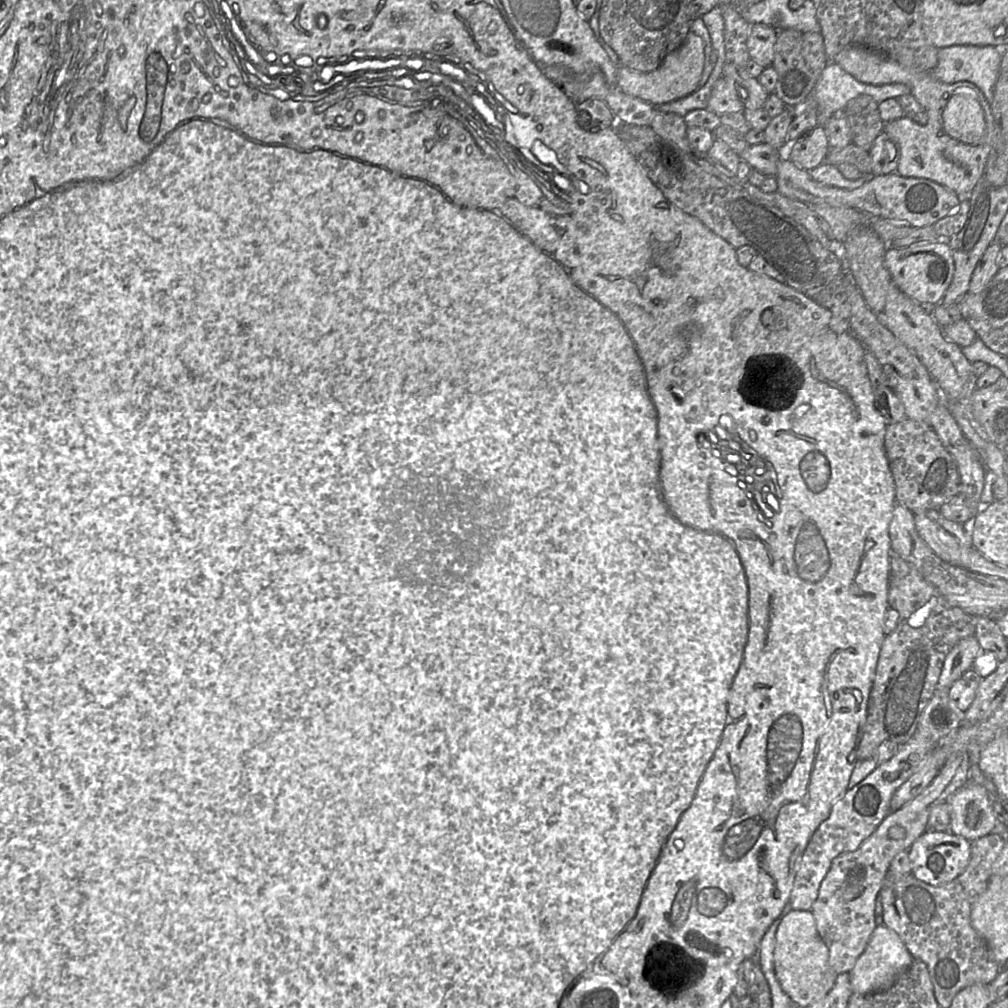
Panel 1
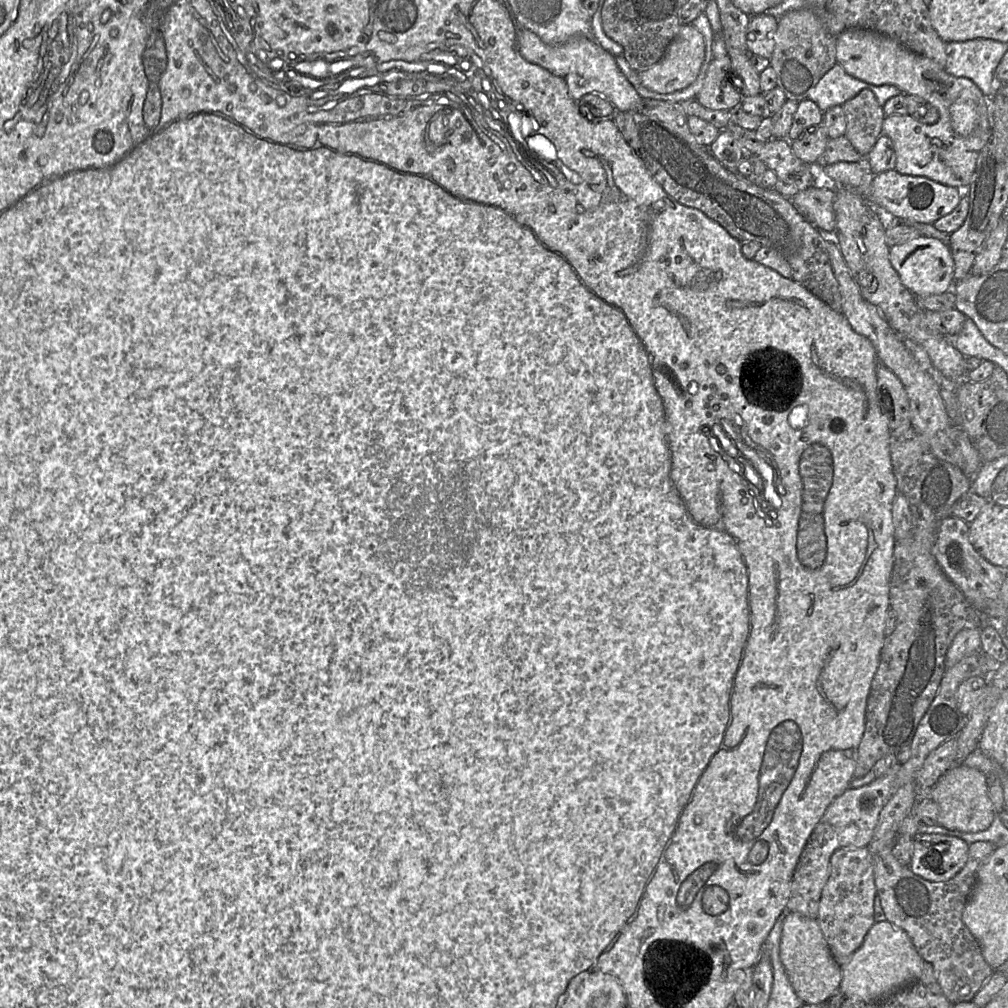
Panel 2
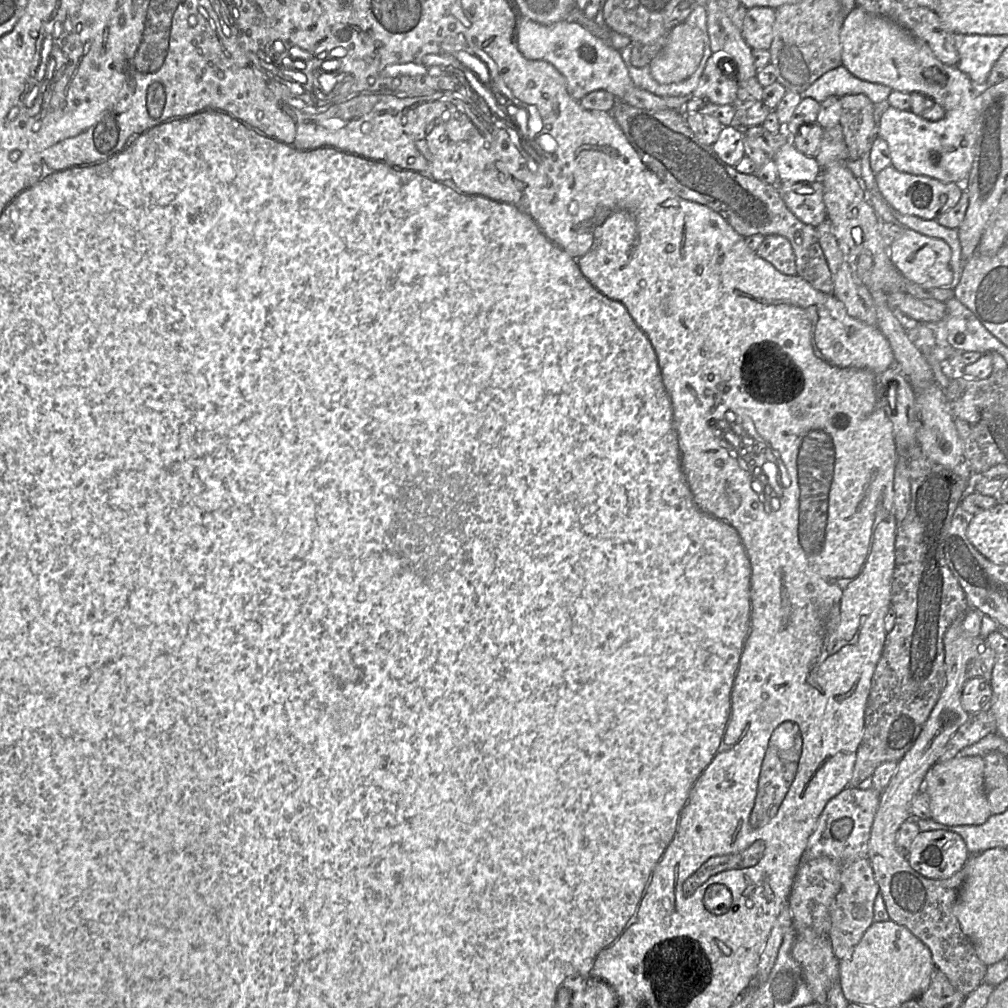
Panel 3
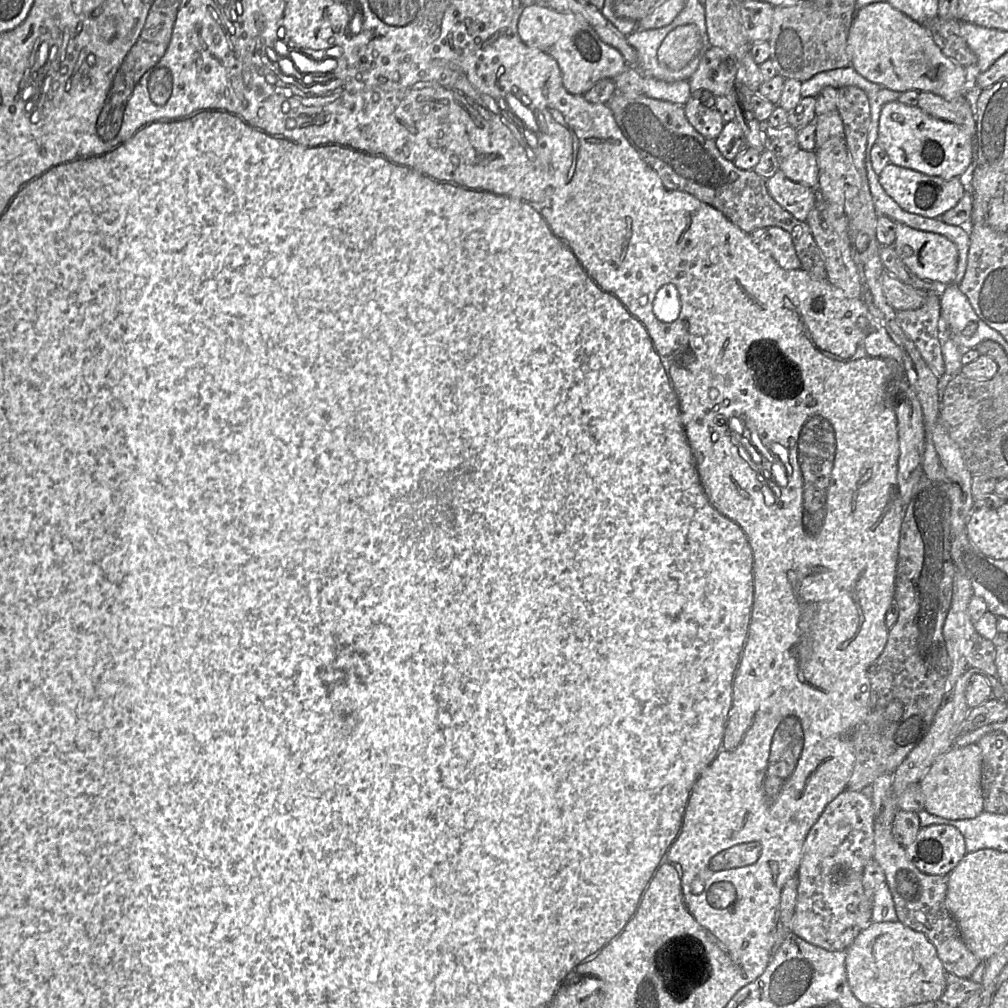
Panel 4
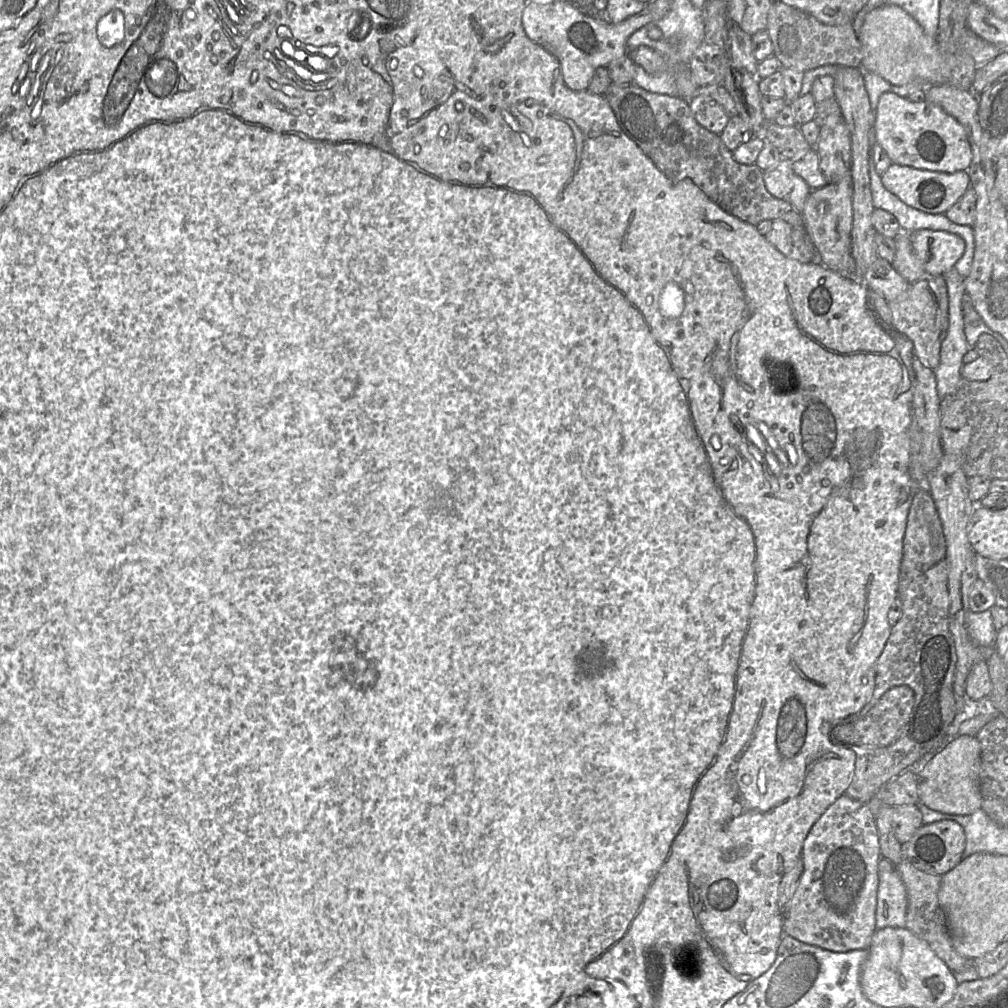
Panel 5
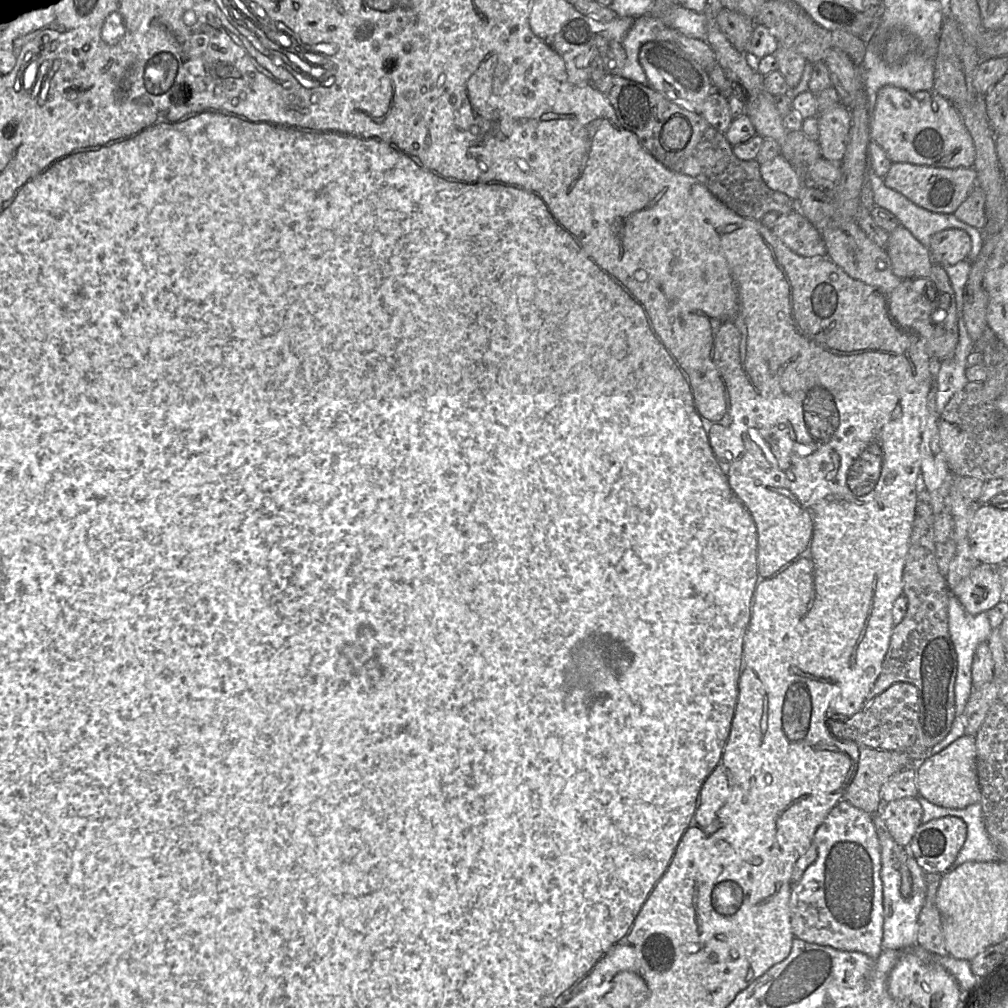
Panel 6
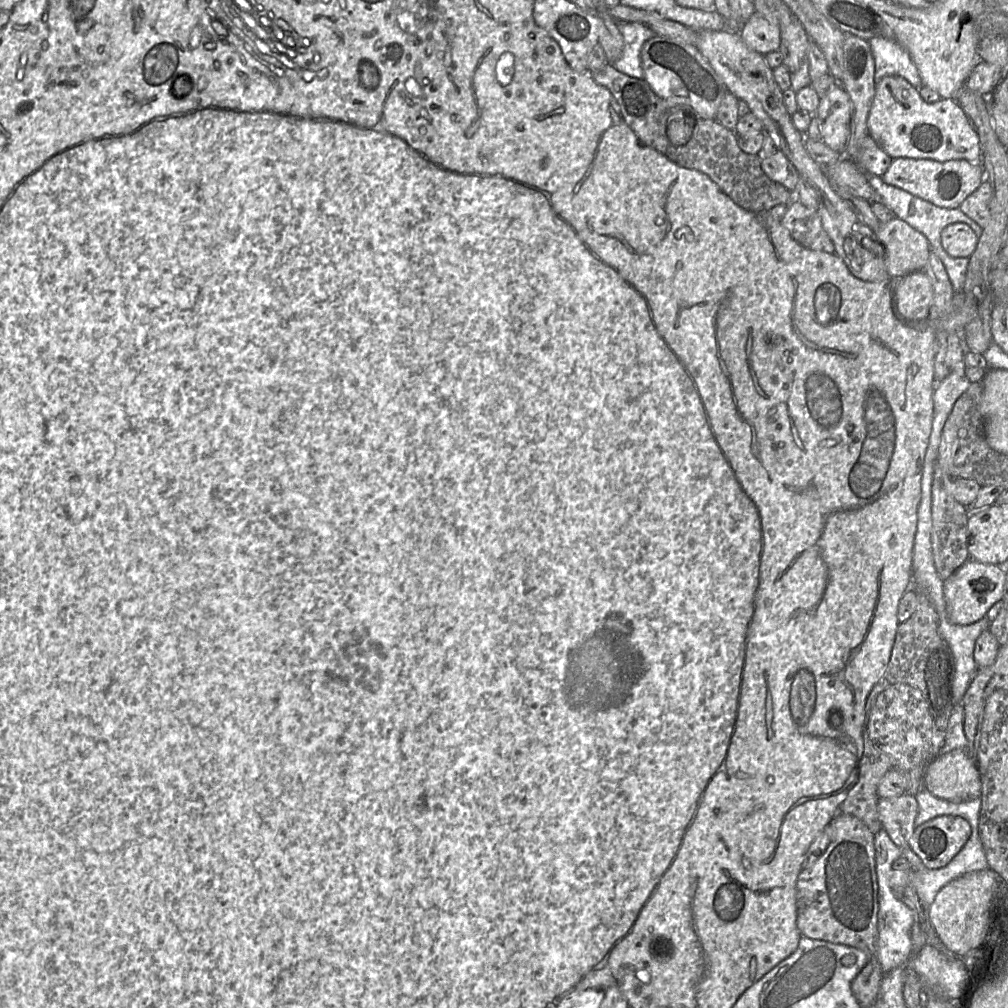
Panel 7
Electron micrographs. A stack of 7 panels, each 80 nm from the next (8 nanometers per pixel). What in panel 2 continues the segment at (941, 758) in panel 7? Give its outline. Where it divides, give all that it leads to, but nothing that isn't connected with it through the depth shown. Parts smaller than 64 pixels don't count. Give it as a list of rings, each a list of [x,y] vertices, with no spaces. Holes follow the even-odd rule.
[[[965,764],[953,766],[945,772],[928,790],[928,795],[939,806],[938,824],[950,830],[980,832],[989,828],[996,815],[988,794],[986,775]]]

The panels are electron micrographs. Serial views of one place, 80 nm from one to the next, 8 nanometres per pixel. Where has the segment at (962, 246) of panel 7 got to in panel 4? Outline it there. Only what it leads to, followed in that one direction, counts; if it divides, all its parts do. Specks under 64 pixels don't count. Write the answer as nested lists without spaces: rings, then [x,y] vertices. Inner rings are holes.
[[[896,223],[896,238],[893,248],[906,266],[917,278],[932,282],[934,285],[950,285],[955,277],[958,253],[955,244],[945,236],[911,228]]]

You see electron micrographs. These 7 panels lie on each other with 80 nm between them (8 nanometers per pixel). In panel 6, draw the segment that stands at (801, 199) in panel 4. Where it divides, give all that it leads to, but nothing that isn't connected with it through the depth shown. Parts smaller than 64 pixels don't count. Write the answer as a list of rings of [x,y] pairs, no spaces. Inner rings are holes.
[[[782,155],[759,164],[760,174],[765,184],[772,190],[784,193],[794,201],[805,184],[805,177]]]

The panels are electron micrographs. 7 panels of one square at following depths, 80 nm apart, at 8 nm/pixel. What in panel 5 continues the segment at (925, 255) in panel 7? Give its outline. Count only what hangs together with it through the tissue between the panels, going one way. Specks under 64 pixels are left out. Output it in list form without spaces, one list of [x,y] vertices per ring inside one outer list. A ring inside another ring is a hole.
[[[900,231],[893,239],[895,241],[896,251],[891,265],[894,270],[908,283],[927,279],[929,276],[914,253],[909,233]]]

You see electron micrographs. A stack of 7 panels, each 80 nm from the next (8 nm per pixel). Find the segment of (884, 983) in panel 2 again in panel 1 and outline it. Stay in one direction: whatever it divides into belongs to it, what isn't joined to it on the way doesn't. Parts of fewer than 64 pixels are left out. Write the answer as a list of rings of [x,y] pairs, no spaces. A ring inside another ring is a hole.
[[[884,924],[877,925],[864,952],[849,972],[852,991],[871,994],[889,989],[910,968],[913,960],[913,956],[895,931]]]

